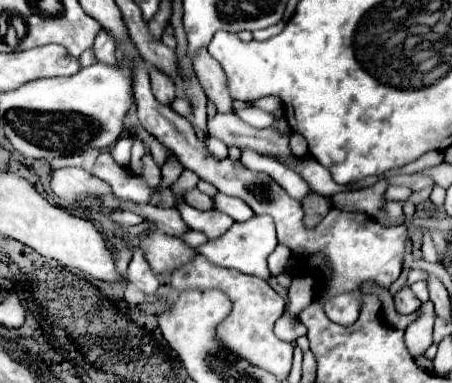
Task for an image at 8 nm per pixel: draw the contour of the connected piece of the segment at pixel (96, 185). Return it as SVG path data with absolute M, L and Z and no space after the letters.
M61 167L51 171L51 189L57 197L61 199L75 199L77 195L93 193L93 195L103 195L111 193L111 187L101 181L99 177L91 175L87 169L81 167Z

